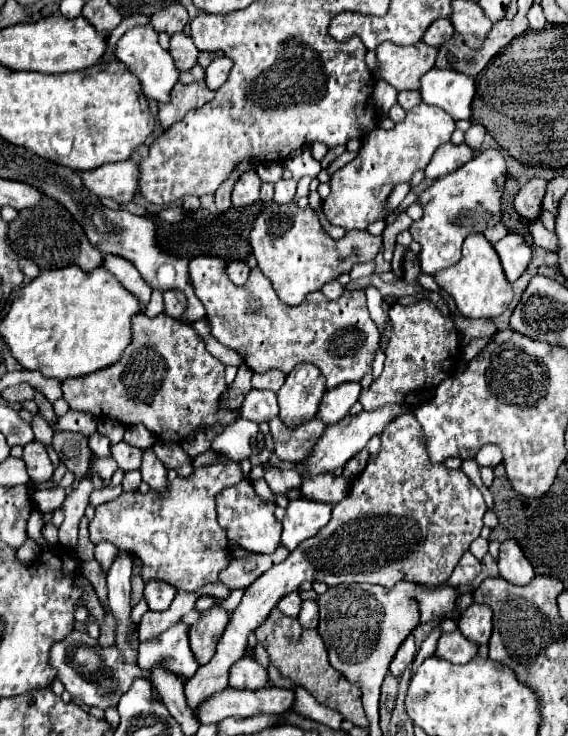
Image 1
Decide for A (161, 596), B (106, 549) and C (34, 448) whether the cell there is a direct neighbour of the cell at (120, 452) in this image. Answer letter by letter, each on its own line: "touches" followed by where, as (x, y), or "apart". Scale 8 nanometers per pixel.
A: apart
B: apart
C: apart

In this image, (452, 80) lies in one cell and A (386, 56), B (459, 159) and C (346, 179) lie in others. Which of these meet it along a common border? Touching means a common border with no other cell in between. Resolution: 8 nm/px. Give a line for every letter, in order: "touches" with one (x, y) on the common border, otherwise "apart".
A: touches (422, 75)
B: apart
C: touches (440, 108)

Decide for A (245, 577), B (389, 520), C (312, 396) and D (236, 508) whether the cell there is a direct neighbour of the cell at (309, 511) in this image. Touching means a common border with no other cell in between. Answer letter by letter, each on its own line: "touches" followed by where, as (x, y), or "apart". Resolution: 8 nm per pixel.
A: touches (285, 547)
B: touches (317, 532)
C: apart
D: touches (281, 532)

